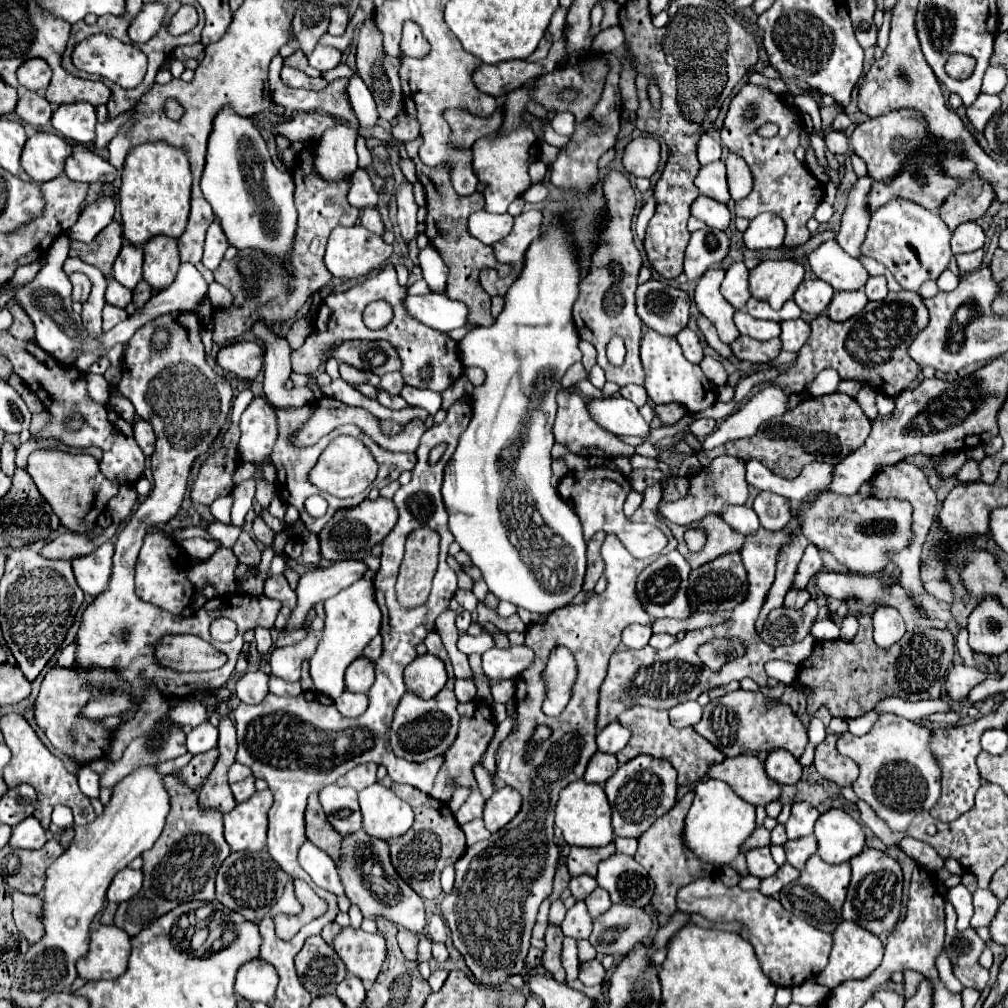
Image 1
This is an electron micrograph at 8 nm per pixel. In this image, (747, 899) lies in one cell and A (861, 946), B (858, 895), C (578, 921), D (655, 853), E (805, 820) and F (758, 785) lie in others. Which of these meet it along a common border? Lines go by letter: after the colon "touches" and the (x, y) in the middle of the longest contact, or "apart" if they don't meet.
A: touches (828, 958)
B: apart
C: apart
D: touches (681, 888)
E: apart
F: apart

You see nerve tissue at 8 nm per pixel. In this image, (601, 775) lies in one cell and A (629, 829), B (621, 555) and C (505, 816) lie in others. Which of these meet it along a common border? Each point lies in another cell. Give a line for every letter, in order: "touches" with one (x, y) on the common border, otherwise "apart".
A: touches (611, 775)
B: touches (588, 762)
C: apart

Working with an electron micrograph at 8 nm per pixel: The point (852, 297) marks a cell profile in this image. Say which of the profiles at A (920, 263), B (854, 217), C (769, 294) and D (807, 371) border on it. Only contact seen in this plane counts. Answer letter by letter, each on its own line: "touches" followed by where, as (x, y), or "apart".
A: apart
B: apart
C: apart
D: touches (848, 318)

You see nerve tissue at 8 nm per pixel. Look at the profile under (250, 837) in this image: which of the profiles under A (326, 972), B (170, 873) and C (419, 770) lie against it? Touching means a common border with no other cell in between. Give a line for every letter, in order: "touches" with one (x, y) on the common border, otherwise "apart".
A: apart
B: touches (223, 834)
C: touches (268, 818)

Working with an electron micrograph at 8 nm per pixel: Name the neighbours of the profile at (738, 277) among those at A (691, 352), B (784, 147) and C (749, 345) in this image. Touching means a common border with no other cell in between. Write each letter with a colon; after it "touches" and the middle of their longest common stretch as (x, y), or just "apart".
A: apart
B: apart
C: apart

